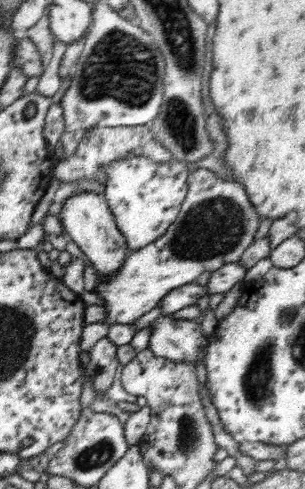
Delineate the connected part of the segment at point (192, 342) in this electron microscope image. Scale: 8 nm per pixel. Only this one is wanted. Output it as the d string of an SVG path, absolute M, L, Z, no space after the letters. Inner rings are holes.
M158 315L158 317L150 322L148 347L153 351L155 356L174 360L175 362L184 362L190 360L196 364L198 360L206 358L208 348L208 340L203 338L200 324L196 324L194 320L176 319L174 315Z

